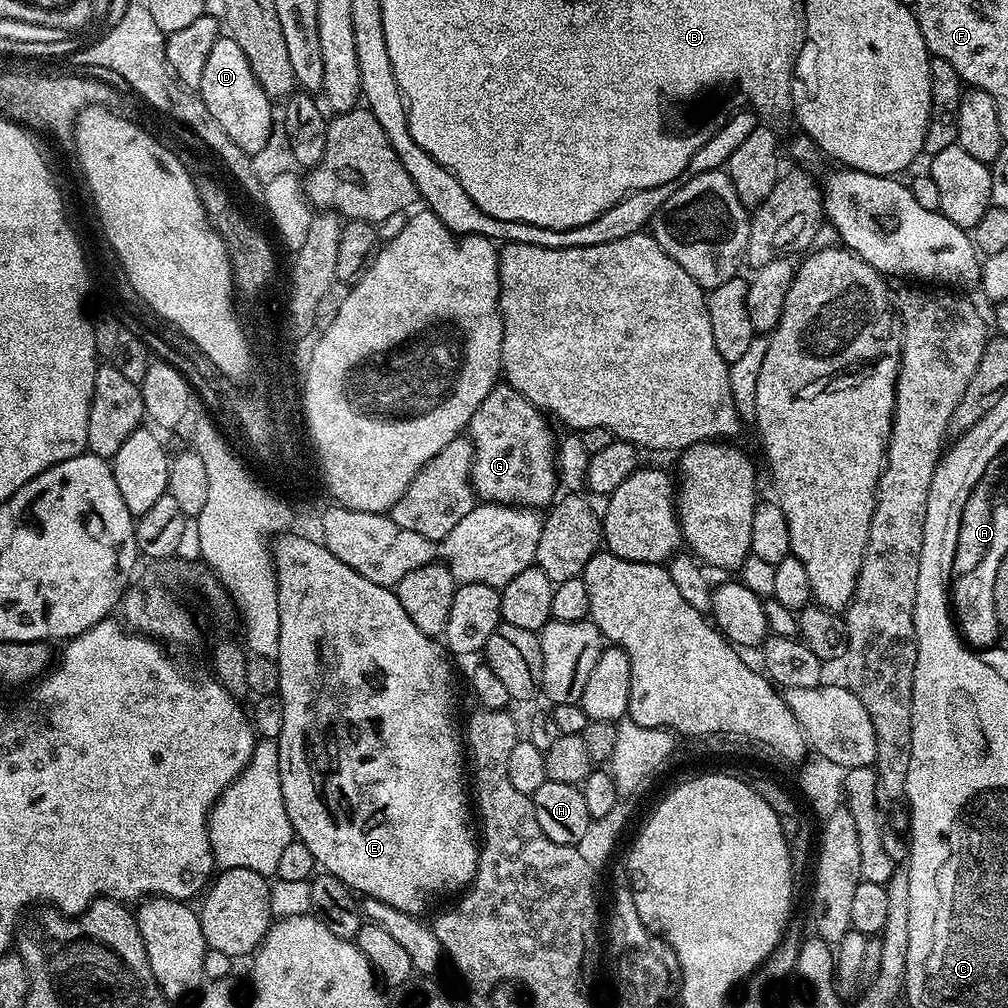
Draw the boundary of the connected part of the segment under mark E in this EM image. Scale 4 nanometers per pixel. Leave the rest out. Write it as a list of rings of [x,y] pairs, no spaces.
[[[295,530],[279,533],[271,541],[272,565],[276,567],[276,585],[278,586],[278,618],[280,619],[280,641],[278,642],[278,654],[275,659],[280,666],[280,691],[278,693],[284,704],[284,721],[282,722],[282,734],[278,741],[280,745],[280,785],[282,786],[282,798],[286,802],[286,814],[292,823],[292,831],[304,845],[314,854],[317,865],[325,873],[341,879],[342,882],[361,897],[370,896],[378,898],[378,902],[386,902],[398,910],[411,914],[423,913],[424,892],[456,892],[467,889],[476,876],[476,867],[480,861],[480,849],[478,847],[478,836],[474,831],[474,824],[468,821],[468,808],[470,812],[470,796],[464,793],[464,780],[466,776],[466,752],[462,747],[462,736],[456,733],[456,724],[452,721],[452,668],[448,665],[449,653],[439,639],[422,634],[414,622],[410,622],[410,614],[402,610],[402,602],[398,602],[395,591],[390,588],[378,586],[378,582],[370,582],[370,578],[362,578],[358,570],[350,570],[346,562],[334,558],[330,550],[319,539],[311,540],[308,536],[299,536]]]

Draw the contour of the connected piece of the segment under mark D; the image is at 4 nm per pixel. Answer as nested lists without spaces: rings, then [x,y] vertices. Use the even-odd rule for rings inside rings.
[[[221,36],[216,40],[202,70],[202,81],[196,89],[200,100],[206,104],[208,111],[219,122],[234,144],[255,156],[266,148],[272,132],[274,112],[273,101],[268,97],[262,86],[254,78],[250,64],[246,62],[246,54],[229,36]]]

